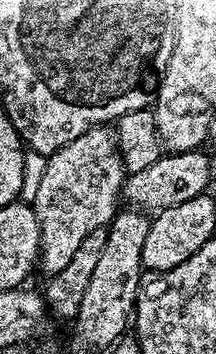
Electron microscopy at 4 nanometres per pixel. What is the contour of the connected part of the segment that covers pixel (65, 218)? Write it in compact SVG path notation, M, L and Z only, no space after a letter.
M97 127L86 131L86 135L78 135L78 139L66 143L66 147L47 154L45 161L48 162L40 173L40 182L36 185L36 194L30 198L30 204L40 224L38 269L39 272L44 272L44 275L51 275L62 271L62 267L70 264L74 251L78 251L82 239L86 239L90 231L103 229L112 224L122 201L121 189L126 178L126 170L124 161L120 158L120 149L116 146L116 134L108 127Z

